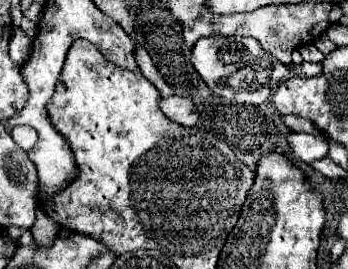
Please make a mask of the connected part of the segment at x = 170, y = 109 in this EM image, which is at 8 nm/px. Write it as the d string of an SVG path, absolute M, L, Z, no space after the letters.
M182 96L160 98L160 108L172 122L180 126L196 126L200 122L200 112L196 110L190 98L182 98Z

